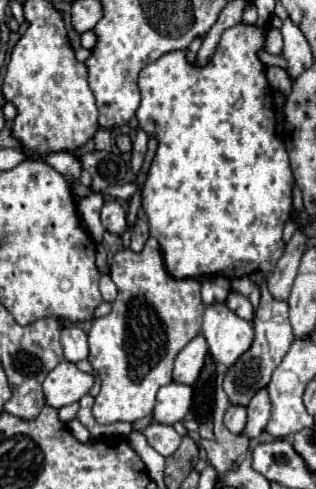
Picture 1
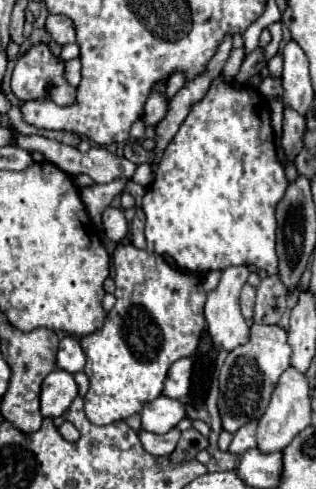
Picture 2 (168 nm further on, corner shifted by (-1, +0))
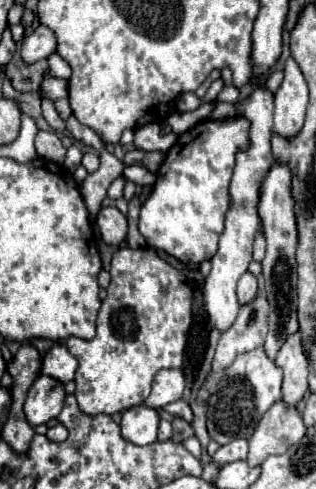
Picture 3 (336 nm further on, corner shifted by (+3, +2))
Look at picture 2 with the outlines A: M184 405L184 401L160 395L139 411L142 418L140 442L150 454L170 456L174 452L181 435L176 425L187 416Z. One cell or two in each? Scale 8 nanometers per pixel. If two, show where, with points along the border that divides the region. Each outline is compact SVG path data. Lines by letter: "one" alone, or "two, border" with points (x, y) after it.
A: two, border (175, 427), (164, 433), (142, 430)

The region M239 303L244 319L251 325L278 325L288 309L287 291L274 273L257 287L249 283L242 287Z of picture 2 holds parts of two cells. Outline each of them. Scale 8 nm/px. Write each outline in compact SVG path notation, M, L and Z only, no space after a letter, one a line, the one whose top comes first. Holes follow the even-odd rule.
M277 273L268 275L257 286L251 325L278 325L288 309L287 291L279 282Z
M247 283L240 291L239 303L241 307L241 312L244 315L244 319L251 321L251 315L253 315L253 308L255 303L255 298L257 294L257 287L252 286Z

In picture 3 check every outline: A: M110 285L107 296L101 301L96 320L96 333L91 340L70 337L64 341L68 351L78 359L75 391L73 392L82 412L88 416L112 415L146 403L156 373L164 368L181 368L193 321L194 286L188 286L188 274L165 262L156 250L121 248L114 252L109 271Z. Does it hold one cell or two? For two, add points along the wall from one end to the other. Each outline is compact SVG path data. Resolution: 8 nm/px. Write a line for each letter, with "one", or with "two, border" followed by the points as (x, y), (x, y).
A: one

